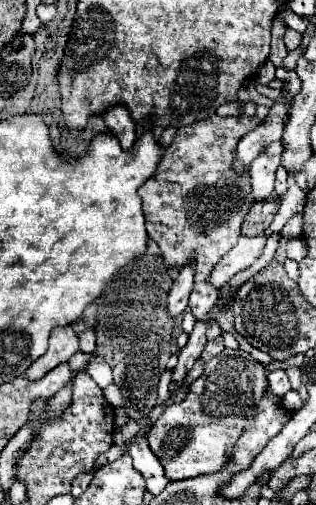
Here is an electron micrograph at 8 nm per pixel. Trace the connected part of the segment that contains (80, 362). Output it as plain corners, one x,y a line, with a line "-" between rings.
76,353
74,355
74,359
70,359
68,363
70,363
70,367
72,367
72,373
76,375
76,373
80,373
80,371
84,371
84,367
86,367
86,363
90,361
90,357
94,357
96,353
92,353
92,355
86,355
86,353

